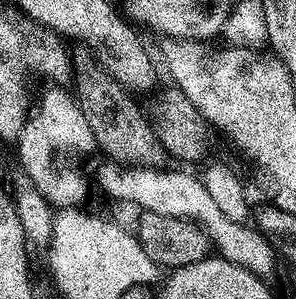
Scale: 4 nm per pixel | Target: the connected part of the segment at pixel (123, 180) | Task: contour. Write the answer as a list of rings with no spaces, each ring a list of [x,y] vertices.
[[[105,160],[97,170],[97,182],[107,197],[114,198],[117,202],[130,202],[131,205],[138,206],[138,211],[155,212],[159,216],[172,218],[187,218],[190,222],[196,222],[209,235],[210,243],[220,257],[247,268],[252,274],[268,279],[273,270],[274,245],[270,239],[252,225],[227,220],[227,216],[223,216],[223,211],[216,206],[214,198],[207,193],[207,188],[203,188],[196,173],[165,169],[132,164],[124,166],[116,160]]]

